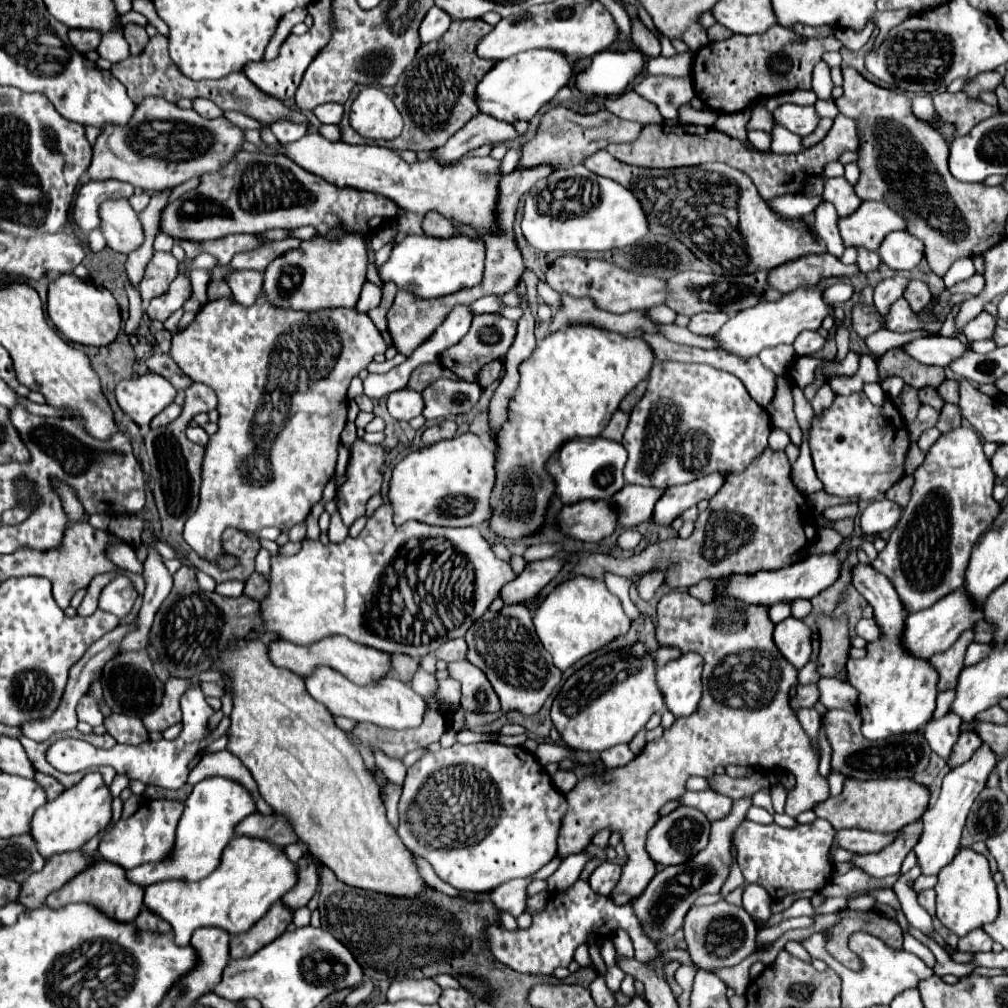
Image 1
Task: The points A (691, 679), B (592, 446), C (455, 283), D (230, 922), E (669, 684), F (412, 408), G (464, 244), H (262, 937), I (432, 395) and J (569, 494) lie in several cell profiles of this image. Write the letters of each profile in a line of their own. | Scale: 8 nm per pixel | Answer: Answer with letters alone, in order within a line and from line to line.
A E
B J
C G
D
F
H
I

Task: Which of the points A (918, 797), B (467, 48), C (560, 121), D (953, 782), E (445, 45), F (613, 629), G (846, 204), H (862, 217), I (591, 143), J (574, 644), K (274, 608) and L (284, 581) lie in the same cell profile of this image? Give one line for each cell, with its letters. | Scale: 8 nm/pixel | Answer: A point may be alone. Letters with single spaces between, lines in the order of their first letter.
A
B E
C I
D
F J
G
H
K L

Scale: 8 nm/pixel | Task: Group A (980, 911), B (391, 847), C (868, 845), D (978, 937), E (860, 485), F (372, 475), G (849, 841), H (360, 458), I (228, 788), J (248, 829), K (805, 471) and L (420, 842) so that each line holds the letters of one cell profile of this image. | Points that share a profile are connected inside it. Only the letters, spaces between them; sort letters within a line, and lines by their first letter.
A
B
C G
D
E
F H
I
J
K
L

